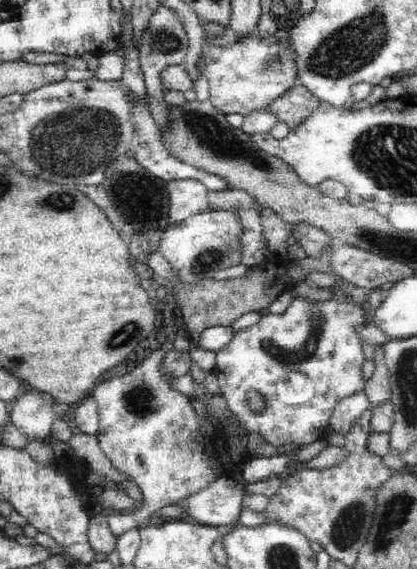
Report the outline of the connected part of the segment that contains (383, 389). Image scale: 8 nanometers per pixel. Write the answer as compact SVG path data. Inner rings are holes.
M375 346L375 350L376 353L372 358L375 363L373 376L364 383L371 408L376 408L391 399L390 377L384 357L384 347Z

